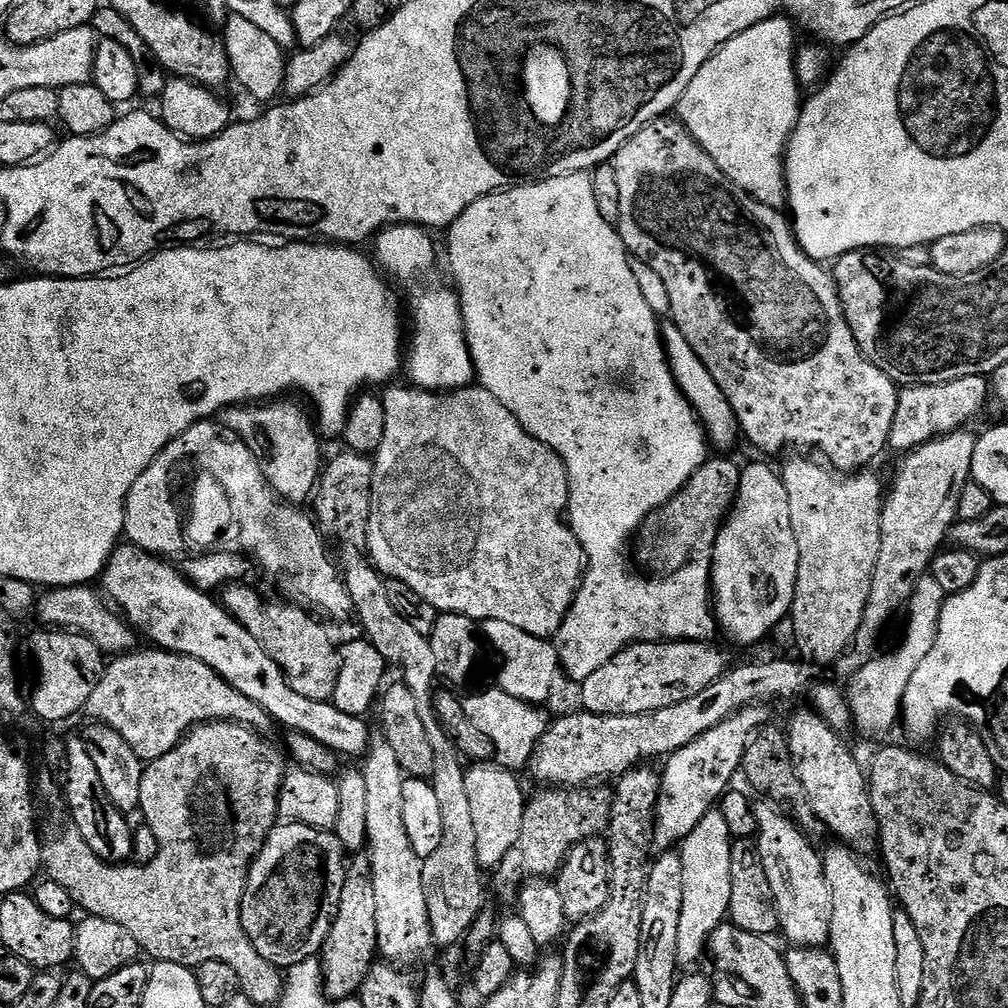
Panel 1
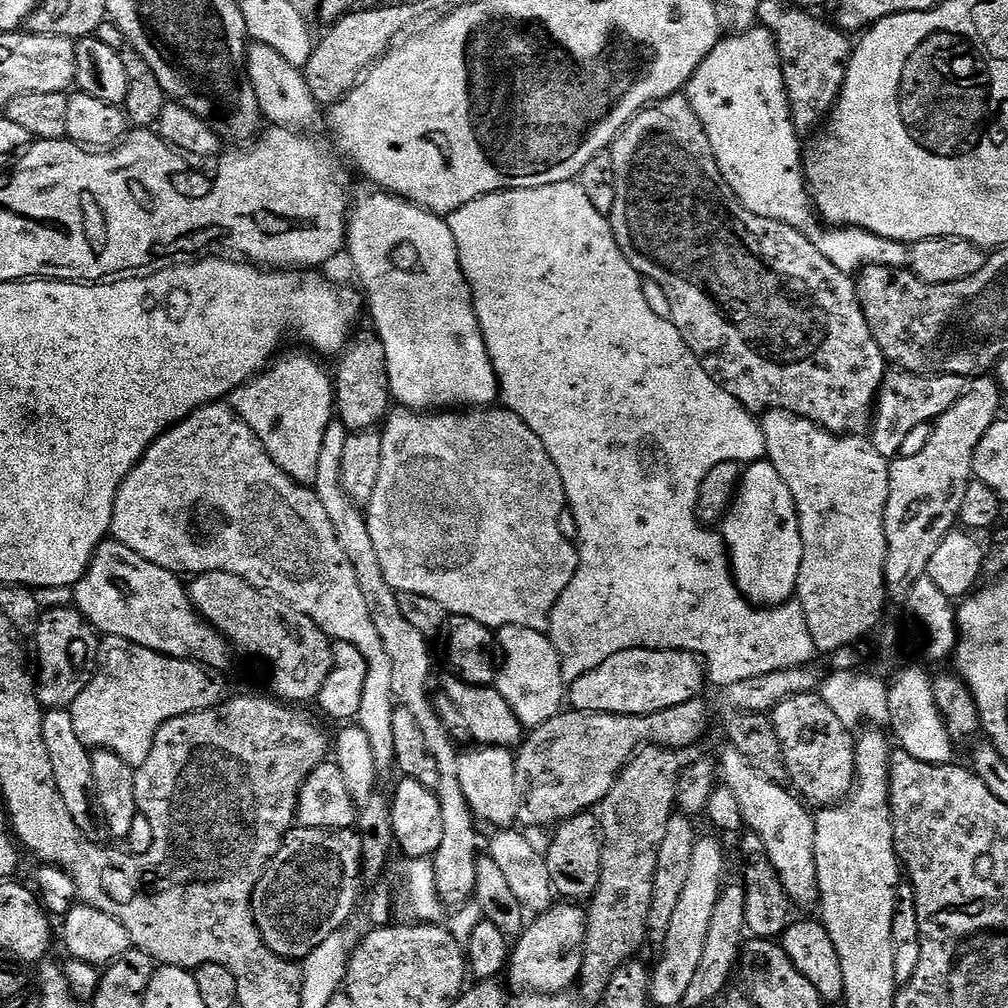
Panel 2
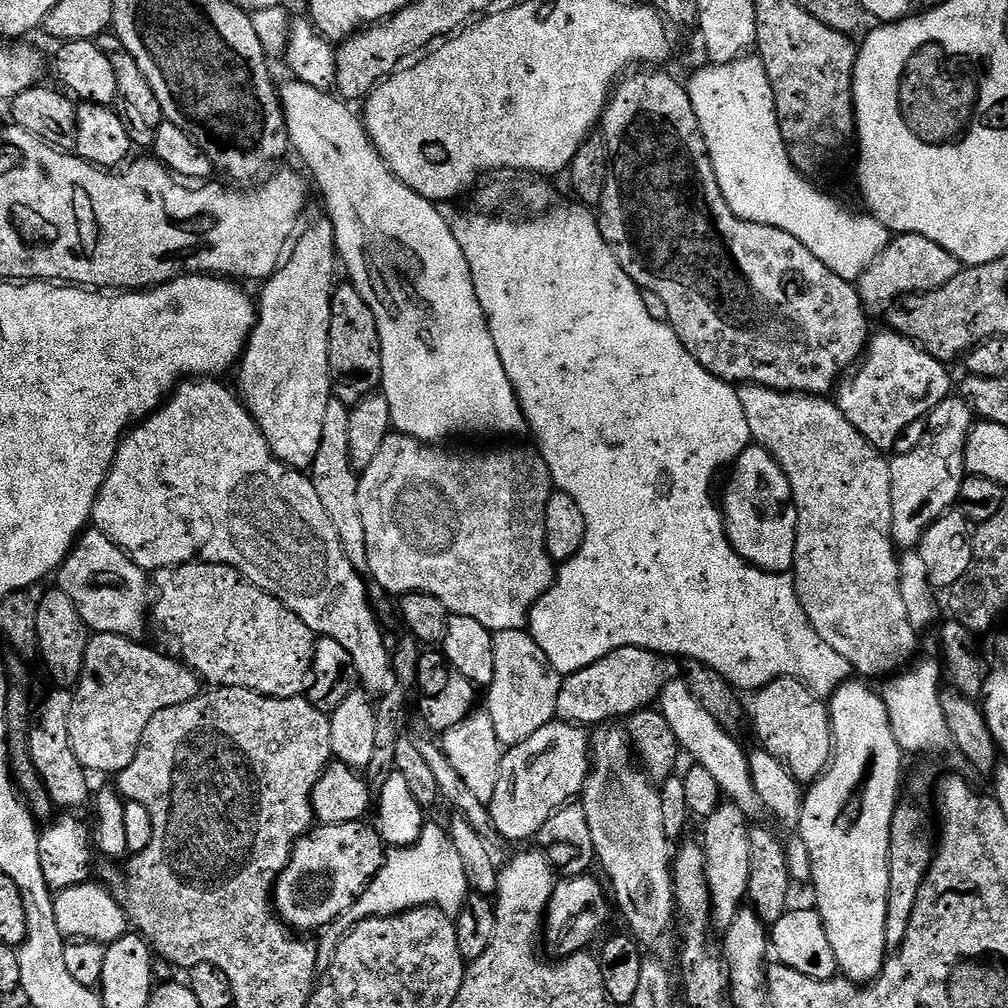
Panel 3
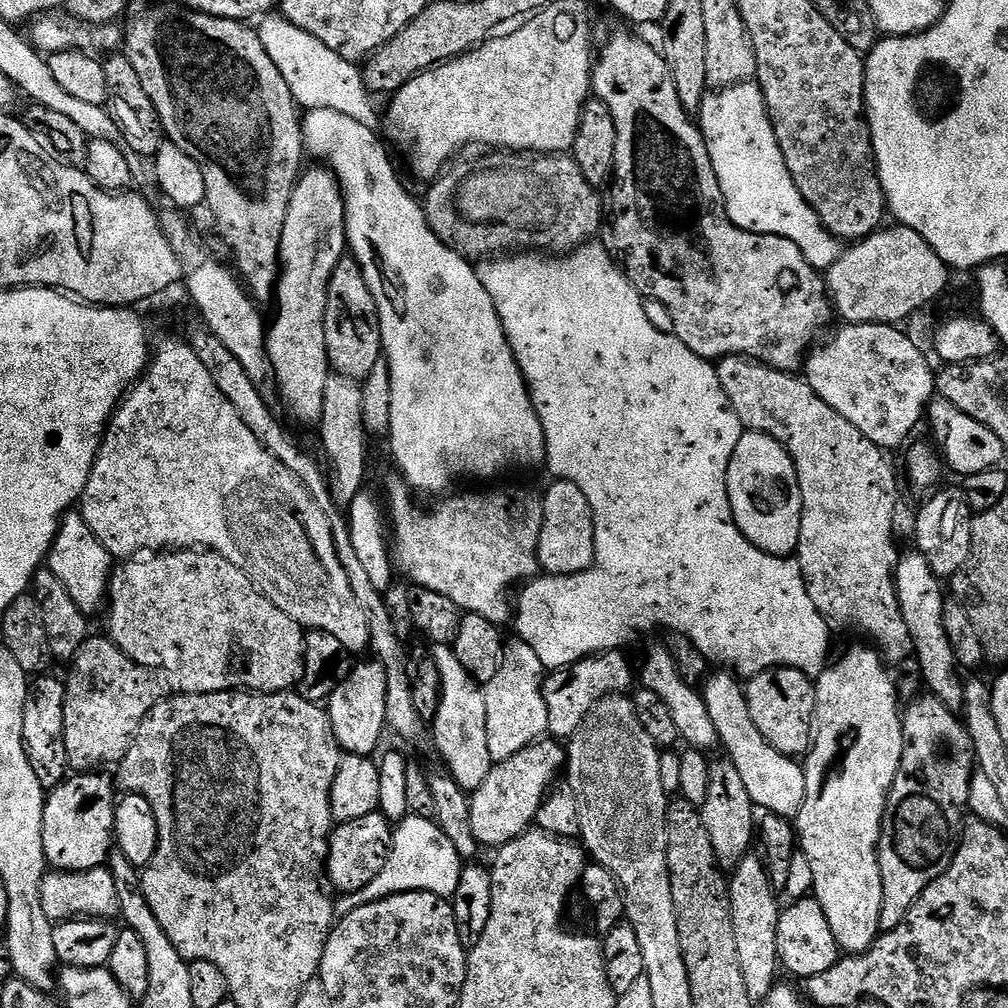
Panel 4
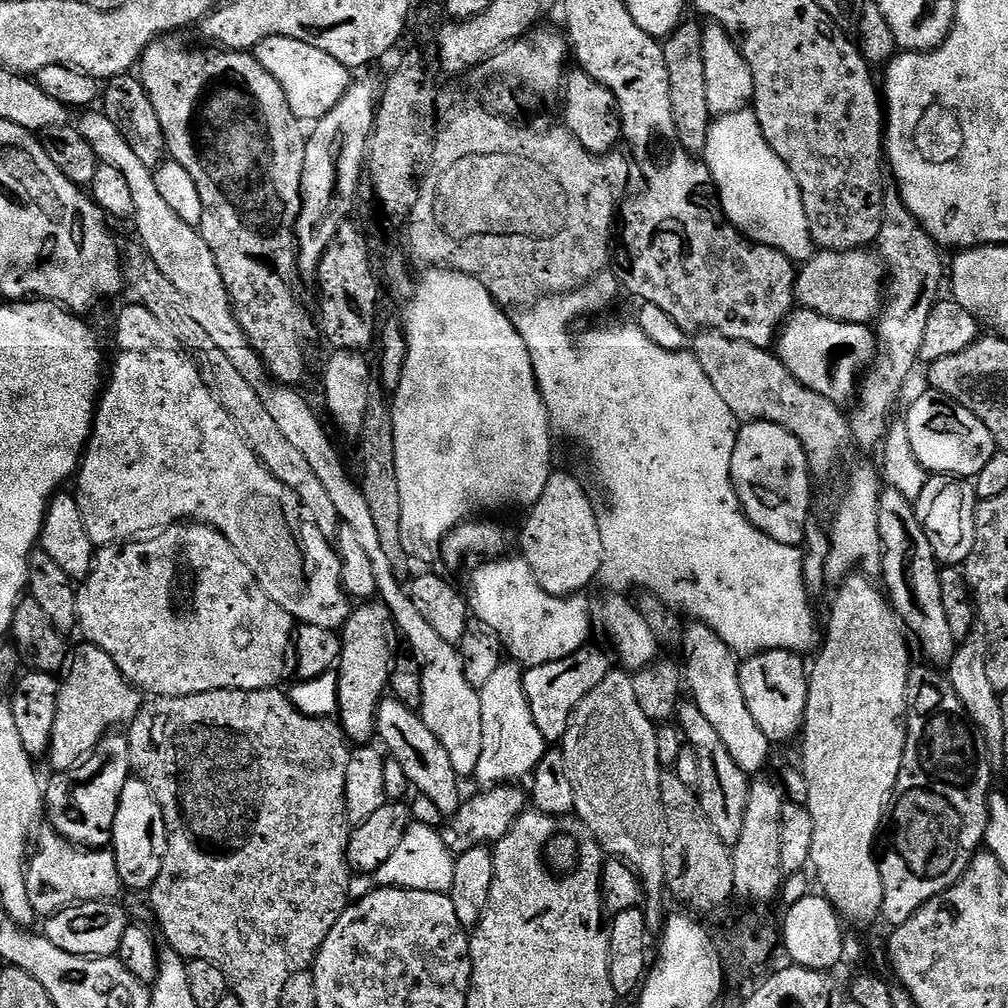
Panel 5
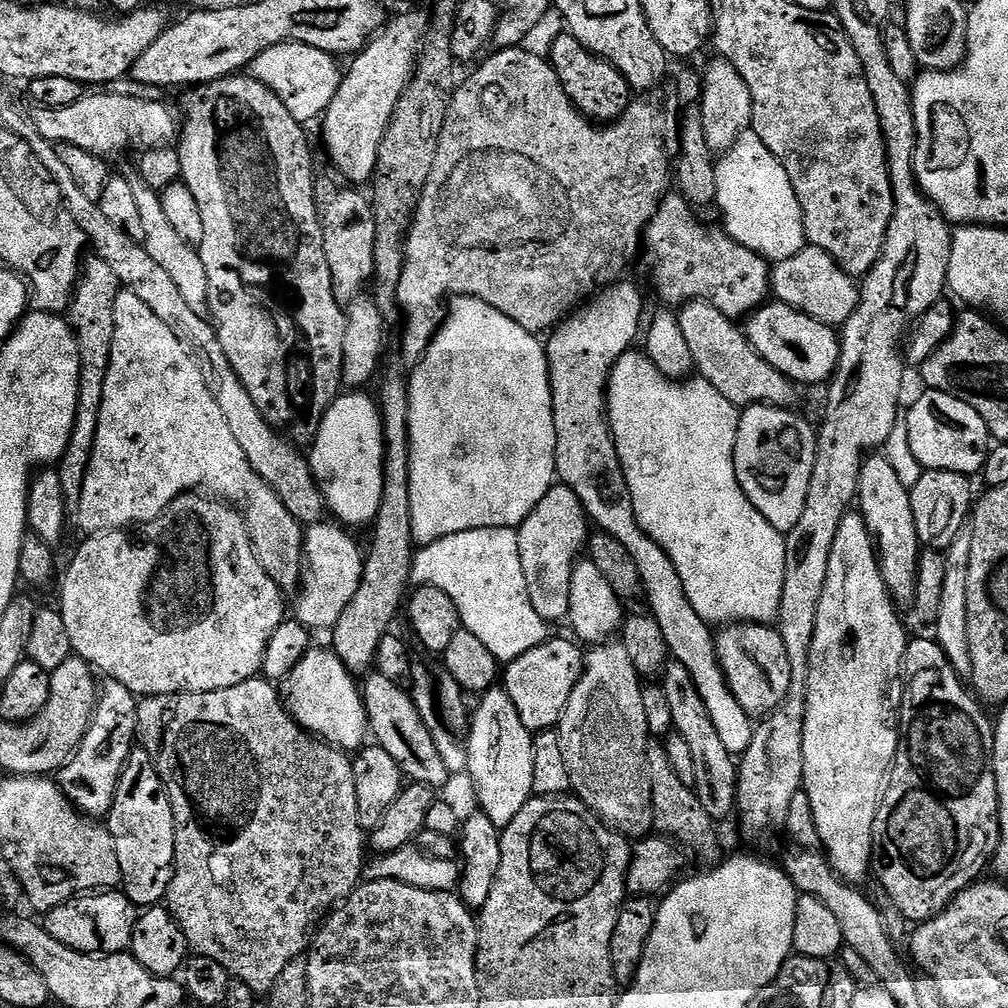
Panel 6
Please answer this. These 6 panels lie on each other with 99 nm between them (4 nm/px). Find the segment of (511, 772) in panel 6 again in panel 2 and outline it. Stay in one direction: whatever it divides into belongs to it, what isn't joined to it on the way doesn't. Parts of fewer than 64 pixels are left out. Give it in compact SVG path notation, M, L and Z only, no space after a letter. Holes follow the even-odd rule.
M506 626L498 632L498 652L502 663L494 686L525 729L537 728L559 716L566 704L566 685L558 650L554 650L550 637L538 630L526 630L526 626Z

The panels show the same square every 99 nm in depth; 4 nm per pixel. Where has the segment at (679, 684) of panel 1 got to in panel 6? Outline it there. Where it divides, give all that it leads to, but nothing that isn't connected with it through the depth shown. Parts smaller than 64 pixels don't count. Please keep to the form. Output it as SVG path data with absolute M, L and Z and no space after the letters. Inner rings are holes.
M549 638L517 660L507 661L505 668L508 669L505 672L503 669L502 687L514 702L522 724L530 733L547 732L559 725L570 696L574 694L574 686L578 686L583 678L585 649L575 639L569 639Z

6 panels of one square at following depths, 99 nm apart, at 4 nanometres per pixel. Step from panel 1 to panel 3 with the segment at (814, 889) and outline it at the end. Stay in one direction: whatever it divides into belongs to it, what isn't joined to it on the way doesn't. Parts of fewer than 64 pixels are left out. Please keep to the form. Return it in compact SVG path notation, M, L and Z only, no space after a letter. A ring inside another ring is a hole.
M672 679L663 690L660 691L658 710L670 722L670 730L674 730L674 738L678 738L681 749L693 757L695 763L707 770L718 782L721 793L731 803L736 804L750 818L762 812L760 798L755 792L754 782L751 780L751 768L748 765L749 753L735 740L733 733L724 728L709 714L706 706L701 706L698 698L690 694L687 683L683 679Z

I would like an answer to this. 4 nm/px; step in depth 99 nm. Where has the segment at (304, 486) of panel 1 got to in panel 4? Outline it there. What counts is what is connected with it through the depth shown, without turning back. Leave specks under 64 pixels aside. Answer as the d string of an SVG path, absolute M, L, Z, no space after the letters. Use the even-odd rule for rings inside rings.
M316 166L303 173L297 180L290 194L290 210L286 210L284 233L280 243L280 279L276 282L274 305L276 317L270 320L266 328L266 343L268 345L268 360L272 364L271 375L276 376L276 384L280 387L280 396L286 407L292 411L296 420L304 424L315 425L322 414L322 398L326 398L326 382L330 375L328 351L326 350L326 298L330 278L334 274L334 266L346 255L346 210L344 195L340 192L340 184L336 174L327 166Z

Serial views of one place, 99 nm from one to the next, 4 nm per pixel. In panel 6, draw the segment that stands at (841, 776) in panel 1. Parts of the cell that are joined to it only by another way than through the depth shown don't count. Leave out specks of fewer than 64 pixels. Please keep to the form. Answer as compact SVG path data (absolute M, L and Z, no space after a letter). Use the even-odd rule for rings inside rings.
M729 624L715 633L717 658L721 670L732 688L739 706L751 718L767 718L788 699L792 690L792 667L790 654L786 654L786 642L782 642L779 631L767 624Z

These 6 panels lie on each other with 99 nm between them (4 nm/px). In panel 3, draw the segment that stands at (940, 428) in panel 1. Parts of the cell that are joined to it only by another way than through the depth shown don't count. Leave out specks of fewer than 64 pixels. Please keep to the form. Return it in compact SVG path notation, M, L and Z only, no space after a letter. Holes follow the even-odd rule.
M891 330L883 331L877 336L875 333L869 339L858 367L847 378L841 379L834 392L834 403L840 407L842 414L854 426L854 430L858 430L858 434L866 438L866 442L873 444L880 453L888 454L893 451L891 448L895 446L896 439L911 424L919 425L950 395L954 388L954 380L952 384L951 374L944 369L947 368L945 361L935 360L927 350L915 344L913 340L907 340Z

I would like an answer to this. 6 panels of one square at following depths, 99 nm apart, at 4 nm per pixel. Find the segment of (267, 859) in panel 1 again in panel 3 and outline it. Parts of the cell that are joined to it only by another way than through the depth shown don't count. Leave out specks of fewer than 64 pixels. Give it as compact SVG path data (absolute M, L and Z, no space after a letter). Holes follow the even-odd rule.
M368 822L316 826L303 836L292 851L288 865L276 880L274 911L289 929L300 934L319 933L346 914L382 870L386 843Z

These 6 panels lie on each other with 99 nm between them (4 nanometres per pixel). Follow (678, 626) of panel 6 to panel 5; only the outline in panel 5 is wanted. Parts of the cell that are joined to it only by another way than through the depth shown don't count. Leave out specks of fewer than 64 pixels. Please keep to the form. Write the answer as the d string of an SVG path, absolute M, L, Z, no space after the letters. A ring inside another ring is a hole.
M693 621L685 627L684 642L682 645L682 653L686 658L684 661L684 680L688 689L692 694L691 699L696 704L702 714L713 724L714 730L721 736L722 742L726 745L726 750L730 753L740 769L749 776L757 775L766 764L772 748L771 741L768 741L762 730L759 729L757 722L751 717L749 707L743 697L740 678L740 662L729 650L724 642L715 634L708 626Z

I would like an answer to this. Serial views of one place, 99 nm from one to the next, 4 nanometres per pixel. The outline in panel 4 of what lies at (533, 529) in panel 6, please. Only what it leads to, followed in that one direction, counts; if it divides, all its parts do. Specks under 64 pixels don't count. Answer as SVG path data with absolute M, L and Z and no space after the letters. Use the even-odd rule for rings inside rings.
M557 480L543 493L543 524L539 535L538 556L541 569L553 576L569 576L588 569L596 553L594 522L589 502L582 490L569 480Z

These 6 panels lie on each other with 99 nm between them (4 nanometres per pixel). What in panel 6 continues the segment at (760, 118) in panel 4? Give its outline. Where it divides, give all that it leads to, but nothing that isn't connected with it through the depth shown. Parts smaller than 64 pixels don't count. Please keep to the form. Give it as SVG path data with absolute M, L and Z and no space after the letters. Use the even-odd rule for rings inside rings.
M743 132L715 165L718 178L715 207L724 211L722 227L734 242L746 246L746 250L754 250L754 254L769 262L794 258L794 254L806 247L802 206L798 206L794 186L790 186L782 162L766 150L758 134Z

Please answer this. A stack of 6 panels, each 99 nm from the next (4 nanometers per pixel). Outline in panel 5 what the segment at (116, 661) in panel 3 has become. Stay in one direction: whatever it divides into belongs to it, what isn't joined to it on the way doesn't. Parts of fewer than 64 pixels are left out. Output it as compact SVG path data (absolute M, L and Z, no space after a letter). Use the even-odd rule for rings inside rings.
M80 642L77 648L75 645L62 669L58 714L46 757L47 763L52 763L51 771L69 772L87 758L105 736L119 729L116 728L119 724L131 725L141 707L140 689L122 675L118 666L114 666L110 654L91 642Z

